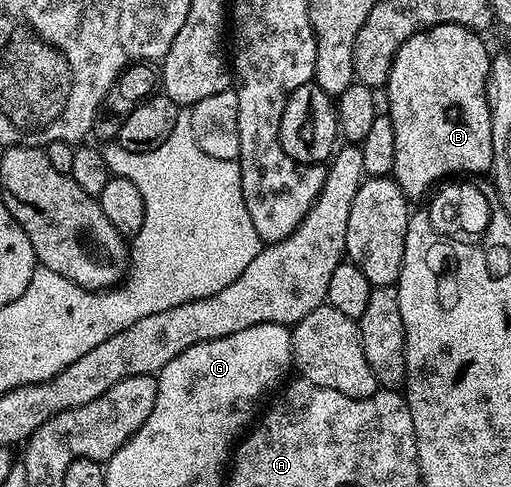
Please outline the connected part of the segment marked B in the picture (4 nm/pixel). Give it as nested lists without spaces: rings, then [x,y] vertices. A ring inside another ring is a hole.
[[[439,24],[427,31],[414,33],[402,44],[398,49],[398,53],[392,59],[392,68],[388,74],[386,84],[386,92],[388,91],[386,114],[392,118],[392,124],[394,125],[394,169],[392,170],[392,175],[396,180],[396,184],[400,186],[401,196],[407,197],[409,195],[412,199],[418,198],[419,195],[425,194],[424,196],[427,196],[437,184],[447,180],[449,177],[480,177],[483,171],[485,174],[492,170],[492,158],[494,157],[494,149],[492,148],[492,111],[488,107],[488,71],[492,67],[492,59],[490,54],[488,55],[487,45],[479,37],[481,36],[475,30],[464,27],[461,24]]]

